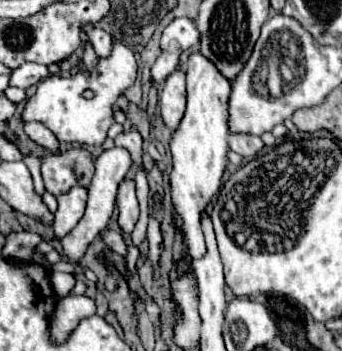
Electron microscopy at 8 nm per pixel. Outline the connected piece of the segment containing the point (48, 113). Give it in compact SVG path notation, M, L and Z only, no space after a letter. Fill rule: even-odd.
M114 43L114 51L110 55L110 59L98 59L98 75L90 75L88 71L82 71L78 75L72 77L46 77L42 79L42 83L38 83L38 91L26 99L24 111L22 111L22 121L30 123L30 121L38 121L42 125L46 125L58 141L62 143L86 143L86 145L102 145L106 139L106 131L110 129L110 125L114 123L114 111L112 107L116 105L118 97L124 95L126 89L130 89L136 81L136 59L134 53L122 45L122 43ZM90 89L94 91L92 99L86 99L82 93Z

